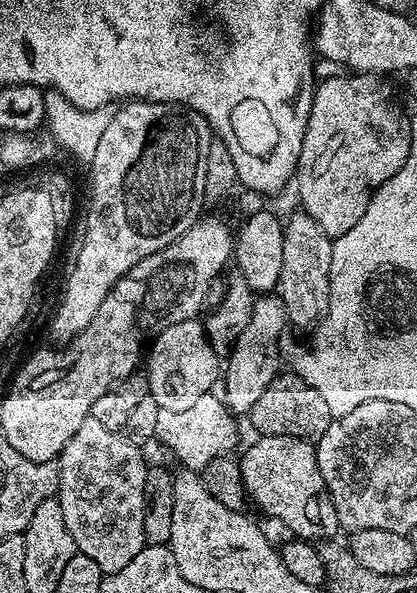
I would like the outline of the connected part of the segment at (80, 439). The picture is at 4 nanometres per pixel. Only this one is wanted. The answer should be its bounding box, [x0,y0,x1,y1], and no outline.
[57,417,147,575]

